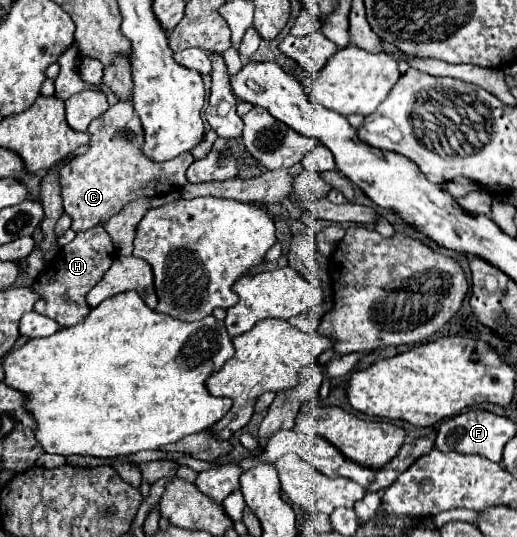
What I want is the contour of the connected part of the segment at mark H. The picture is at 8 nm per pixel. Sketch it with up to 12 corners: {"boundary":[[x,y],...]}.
{"boundary":[[103,224],[79,232],[33,280],[33,310],[83,322],[85,294],[109,270]]}

